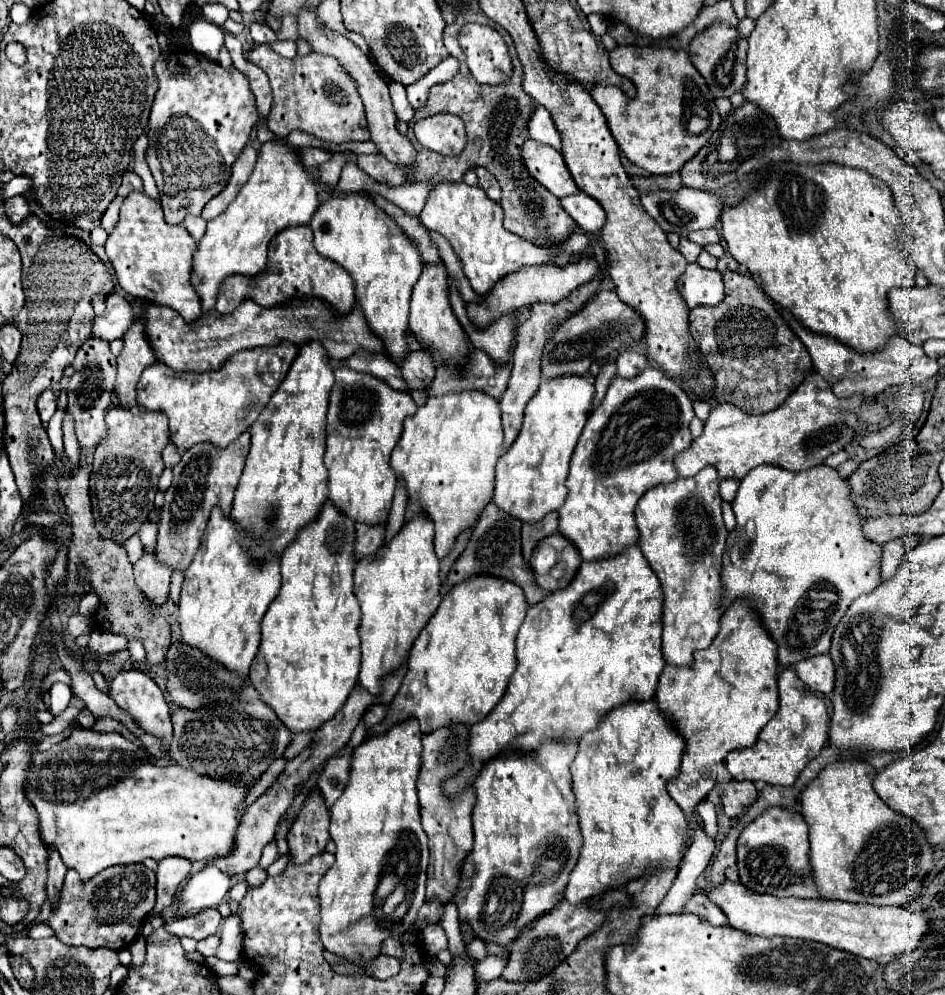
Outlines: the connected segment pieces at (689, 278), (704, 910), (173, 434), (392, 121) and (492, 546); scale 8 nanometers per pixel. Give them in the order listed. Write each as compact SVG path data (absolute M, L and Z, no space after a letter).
M688 264L678 282L678 290L690 308L698 304L716 306L724 298L722 272L706 270L700 264Z
M696 888L696 894L692 896L692 900L684 906L684 912L692 912L702 916L704 920L708 920L712 926L728 926L728 918L724 916L724 912L714 906L712 902L708 902L708 898L704 898L702 888Z
M282 340L276 346L254 348L230 356L220 370L178 374L164 362L154 362L142 372L138 382L138 404L148 410L162 410L170 422L170 440L178 448L190 448L198 442L228 446L248 426L256 422L270 396L284 380L298 346Z
M306 4L300 8L298 12L298 32L300 36L312 46L314 52L322 52L322 54L330 54L334 58L338 58L338 62L342 62L342 66L346 68L346 72L356 80L358 84L358 92L360 92L360 98L364 100L364 106L366 106L366 118L368 118L368 130L370 130L370 140L378 146L378 150L382 154L388 154L390 162L396 162L396 164L402 164L402 166L410 166L412 160L414 160L414 150L412 150L412 144L408 142L406 136L398 134L396 130L396 114L394 114L394 108L392 108L392 100L390 100L390 94L388 94L388 84L382 80L382 76L378 74L376 66L370 62L370 58L360 52L360 48L350 42L346 36L326 28L320 20L318 20L318 14L316 10L310 10Z
M490 502L484 508L484 512L480 514L480 520L478 520L478 524L476 524L476 528L472 532L472 538L470 538L466 550L462 552L462 556L452 566L452 570L448 574L448 582L444 582L444 586L442 586L442 594L446 594L454 584L464 582L474 574L496 574L500 578L508 578L510 582L516 582L518 586L522 586L524 592L526 592L528 604L540 602L546 596L546 590L538 586L532 568L528 566L528 562L522 556L520 526L522 526L522 522L518 518L506 514L494 502Z

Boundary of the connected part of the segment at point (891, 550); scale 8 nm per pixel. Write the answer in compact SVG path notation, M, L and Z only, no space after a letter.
M900 536L888 544L884 544L884 554L882 554L882 580L890 578L892 572L896 572L902 556L914 548L920 542L920 536Z

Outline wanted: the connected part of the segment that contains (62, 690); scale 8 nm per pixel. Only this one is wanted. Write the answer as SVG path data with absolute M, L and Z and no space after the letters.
M54 682L52 688L50 688L48 698L50 698L50 712L52 712L52 716L58 716L68 706L68 702L72 698L72 690L70 690L70 686L66 686L62 682Z

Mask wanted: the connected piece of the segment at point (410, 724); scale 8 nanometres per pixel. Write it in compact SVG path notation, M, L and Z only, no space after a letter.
M408 718L404 722L398 722L394 726L390 726L384 734L374 734L368 736L360 746L356 746L352 750L352 764L350 764L350 776L348 776L348 784L342 792L342 796L334 802L334 806L330 808L330 836L336 842L336 862L332 864L332 868L326 872L326 876L320 880L320 906L322 906L322 922L320 922L320 938L326 950L344 956L350 962L356 964L364 964L370 962L372 958L376 958L380 954L380 944L392 936L392 934L400 934L400 930L406 930L414 920L416 920L416 910L424 904L426 900L426 868L428 868L428 846L426 846L426 832L422 830L420 824L420 806L418 806L418 794L416 794L416 780L418 780L418 772L422 766L422 742L420 742L420 726L416 718Z

